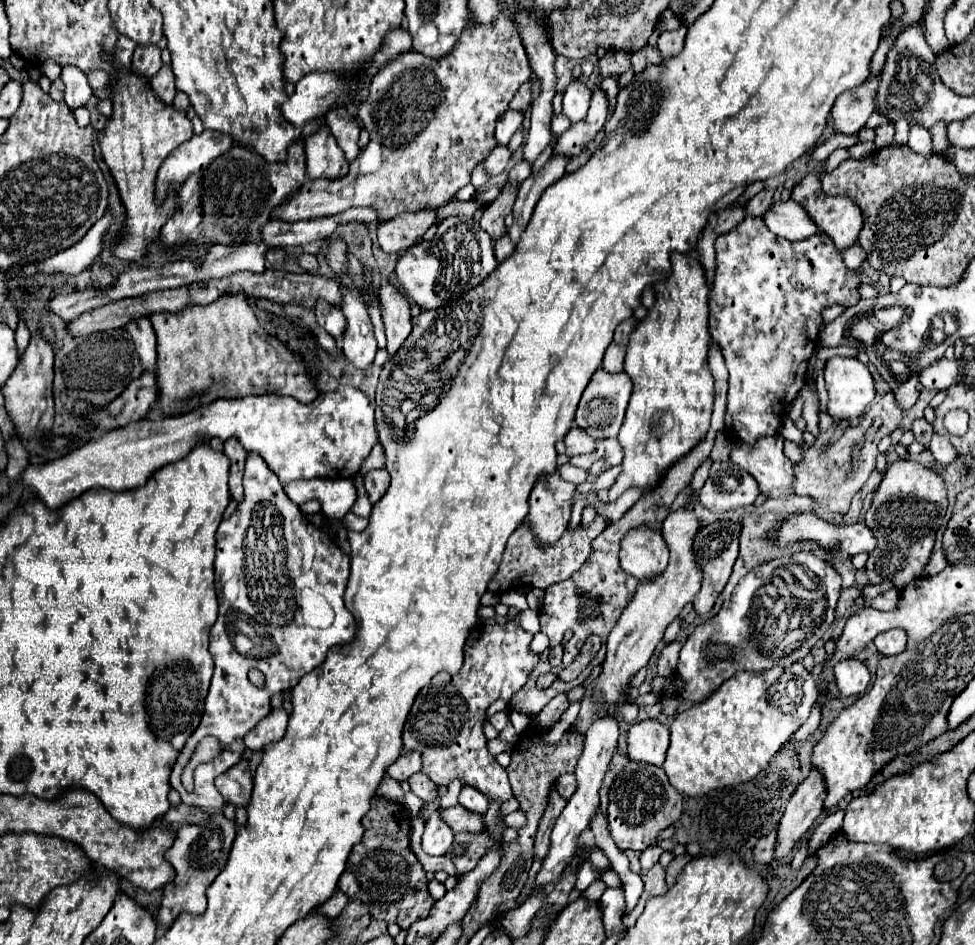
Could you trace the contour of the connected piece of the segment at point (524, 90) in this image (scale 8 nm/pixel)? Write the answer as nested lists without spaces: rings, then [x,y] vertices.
[[[527,81],[527,83],[523,83],[523,85],[519,87],[519,93],[511,99],[509,109],[511,109],[511,111],[527,113],[527,111],[529,111],[529,107],[531,107],[531,83]]]

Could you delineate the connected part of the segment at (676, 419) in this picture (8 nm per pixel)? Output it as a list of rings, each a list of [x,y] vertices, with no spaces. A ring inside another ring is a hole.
[[[673,253],[671,265],[671,277],[655,283],[657,301],[629,339],[625,373],[633,379],[633,393],[617,437],[625,455],[623,471],[609,489],[609,501],[631,487],[645,491],[659,487],[665,471],[693,451],[709,431],[713,407],[713,375],[707,367],[709,287],[695,255]]]

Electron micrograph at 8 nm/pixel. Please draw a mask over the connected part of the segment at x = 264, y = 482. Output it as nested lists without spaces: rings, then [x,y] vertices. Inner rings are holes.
[[[259,455],[247,457],[243,487],[245,487],[245,495],[243,495],[243,501],[237,505],[237,511],[231,517],[223,519],[217,529],[215,579],[217,579],[217,595],[219,595],[219,619],[211,627],[211,637],[209,637],[209,653],[213,655],[213,661],[215,661],[215,673],[211,679],[209,695],[205,699],[201,723],[197,731],[187,739],[171,773],[171,787],[181,795],[183,803],[193,805],[193,807],[203,807],[203,809],[217,809],[217,789],[213,785],[213,779],[225,773],[227,769],[231,769],[237,761],[241,761],[245,753],[243,737],[265,715],[271,713],[271,695],[293,689],[305,673],[313,671],[319,663],[325,661],[325,655],[331,647],[347,645],[355,639],[355,619],[345,609],[345,603],[343,603],[345,583],[349,581],[349,555],[345,555],[337,545],[333,545],[333,541],[329,541],[327,535],[323,535],[311,569],[303,569],[301,539],[295,535],[295,529],[293,529],[293,519],[301,515],[301,509],[285,495],[277,477],[269,471],[269,467],[265,467],[265,463],[261,463]],[[303,589],[321,593],[333,605],[335,621],[329,629],[311,629],[303,623],[301,607],[299,607],[299,597]],[[251,667],[259,669],[265,675],[263,687],[255,687],[247,679],[247,671]],[[207,735],[213,735],[221,741],[223,755],[219,755],[211,763],[201,763],[195,769],[195,791],[187,793],[185,787],[181,785],[181,771],[189,763],[195,751],[195,745]]]

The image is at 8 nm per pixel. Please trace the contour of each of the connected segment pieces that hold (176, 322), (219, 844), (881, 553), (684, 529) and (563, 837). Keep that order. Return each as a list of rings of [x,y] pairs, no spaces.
[[[243,293],[223,295],[217,301],[201,307],[191,305],[179,313],[151,313],[149,315],[157,333],[157,411],[163,415],[181,415],[201,405],[207,405],[219,397],[245,397],[249,393],[273,393],[291,395],[301,403],[311,403],[317,397],[317,387],[309,379],[309,371],[301,357],[285,349],[285,345],[271,337],[255,319]]]
[[[223,813],[211,815],[211,821],[205,825],[185,825],[179,829],[173,847],[165,853],[165,859],[173,865],[177,875],[169,885],[163,887],[163,901],[157,915],[157,921],[163,929],[171,927],[181,913],[193,913],[193,915],[205,913],[207,907],[205,891],[213,883],[213,879],[223,871],[235,835],[237,835],[235,823],[225,819]]]
[[[899,459],[887,467],[887,473],[873,497],[871,509],[865,515],[865,525],[877,535],[877,549],[869,553],[865,575],[871,585],[893,581],[895,587],[905,587],[921,577],[923,567],[931,557],[937,523],[947,511],[945,483],[939,473],[921,463]]]
[[[687,509],[669,513],[669,517],[665,519],[663,537],[671,551],[669,567],[665,569],[665,573],[655,577],[653,583],[651,581],[639,583],[633,601],[627,605],[621,619],[609,633],[607,657],[601,663],[601,675],[597,677],[595,689],[591,693],[591,699],[597,709],[605,709],[605,707],[609,707],[609,703],[619,703],[619,701],[627,699],[625,687],[629,687],[633,675],[637,675],[637,671],[649,663],[657,643],[661,641],[661,637],[665,633],[665,627],[681,613],[681,609],[689,601],[693,601],[695,593],[699,591],[701,569],[695,565],[693,553],[691,553],[691,541],[697,533],[697,527],[699,527],[697,517]]]
[[[601,717],[601,719],[595,719],[589,727],[589,731],[585,733],[585,749],[583,749],[583,755],[575,767],[575,775],[577,775],[577,781],[579,781],[579,787],[575,791],[575,795],[567,801],[567,807],[565,811],[561,811],[555,827],[553,827],[553,833],[551,833],[551,849],[549,849],[549,855],[547,859],[543,861],[543,867],[541,871],[537,873],[537,881],[535,881],[535,887],[547,887],[551,881],[557,881],[559,875],[563,873],[563,869],[573,861],[577,849],[579,849],[579,837],[585,829],[591,827],[591,819],[595,817],[601,801],[599,801],[599,789],[603,785],[603,777],[609,769],[609,763],[611,763],[611,757],[617,749],[617,737],[619,737],[619,727],[617,727],[617,721],[613,717]]]

